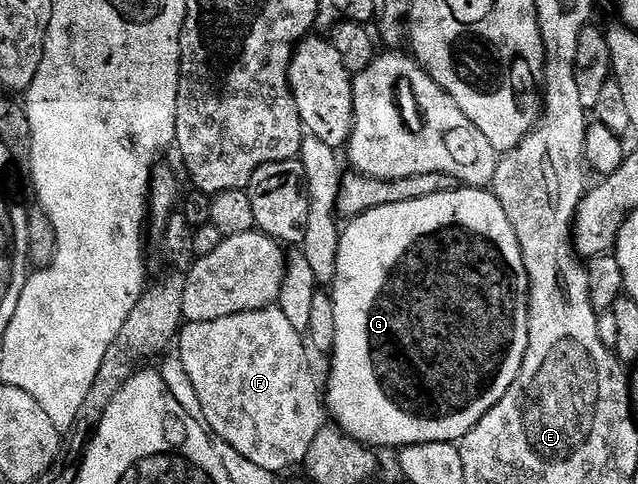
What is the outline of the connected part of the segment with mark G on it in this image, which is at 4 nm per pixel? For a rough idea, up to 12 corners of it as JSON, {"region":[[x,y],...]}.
{"region":[[493,191],[341,229],[333,423],[461,441],[530,279]]}

